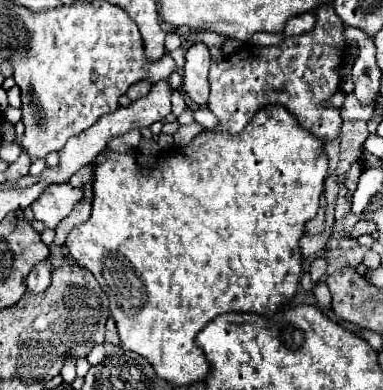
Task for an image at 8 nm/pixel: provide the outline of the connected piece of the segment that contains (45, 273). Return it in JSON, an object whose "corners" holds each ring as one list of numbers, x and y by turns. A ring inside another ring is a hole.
{"corners":[[45,260,31,270,27,278,27,292,39,296,49,288,49,284,51,284,51,266,49,266,49,260]]}

